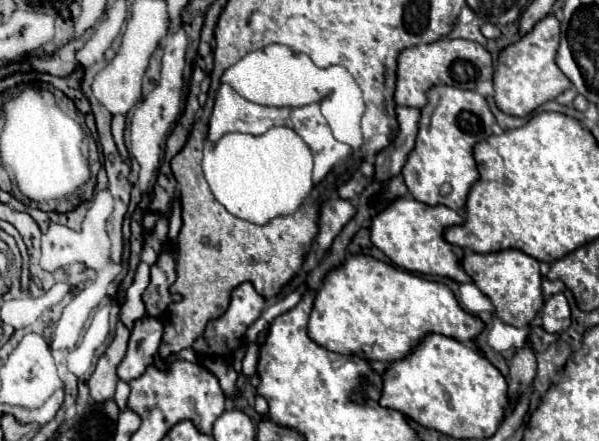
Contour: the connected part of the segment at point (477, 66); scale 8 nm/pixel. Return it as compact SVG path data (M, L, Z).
M441 38L431 44L419 44L405 48L397 58L397 86L395 86L395 104L423 108L427 104L427 88L433 84L447 84L463 90L473 90L483 80L491 80L493 60L491 54L477 42L471 40L449 40Z

